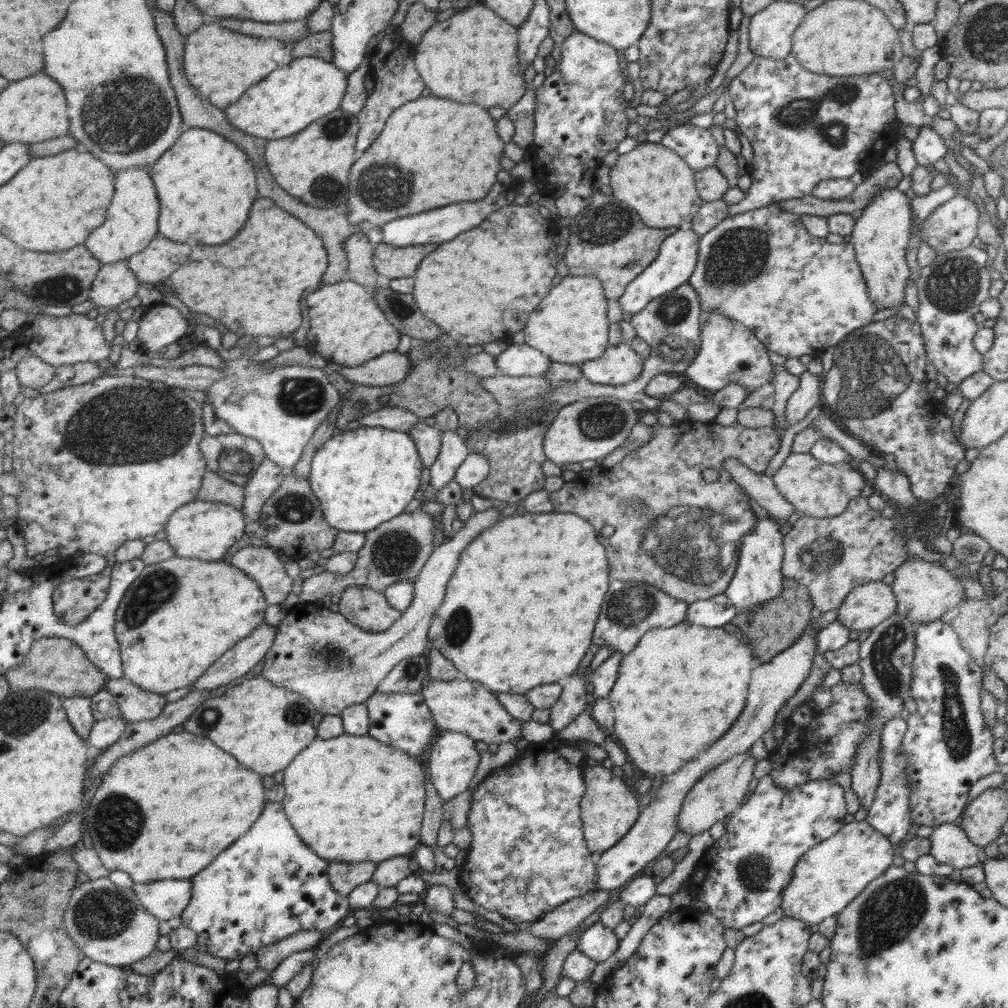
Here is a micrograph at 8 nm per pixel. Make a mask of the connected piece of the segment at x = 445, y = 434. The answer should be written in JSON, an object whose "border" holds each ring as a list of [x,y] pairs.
{"border":[[[442,431],[440,450],[436,456],[436,460],[434,460],[434,464],[431,464],[429,468],[430,483],[434,486],[436,493],[440,492],[440,490],[444,490],[444,486],[446,486],[448,482],[454,481],[458,466],[462,464],[464,458],[470,453],[470,449],[466,447],[466,443],[456,434],[456,431]]]}

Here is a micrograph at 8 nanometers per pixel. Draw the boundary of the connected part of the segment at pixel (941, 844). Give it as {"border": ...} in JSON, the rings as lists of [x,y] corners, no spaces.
{"border":[[[958,823],[934,827],[929,839],[930,853],[940,864],[962,870],[962,868],[982,866],[985,860],[981,848],[972,843]]]}

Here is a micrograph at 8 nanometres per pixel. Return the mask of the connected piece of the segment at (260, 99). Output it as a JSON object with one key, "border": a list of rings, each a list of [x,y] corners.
{"border":[[[311,56],[295,58],[288,66],[268,73],[262,82],[250,86],[234,106],[223,110],[228,121],[248,135],[270,140],[291,137],[318,118],[340,109],[348,88],[348,76],[348,71],[327,60]]]}

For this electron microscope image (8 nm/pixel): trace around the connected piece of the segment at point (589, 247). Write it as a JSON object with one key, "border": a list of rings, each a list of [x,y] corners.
{"border":[[[596,188],[588,206],[571,219],[568,246],[564,255],[569,276],[595,277],[608,301],[619,300],[630,282],[633,282],[658,256],[662,241],[674,234],[674,226],[652,228],[642,224],[636,212],[630,212],[626,224],[626,204]]]}

